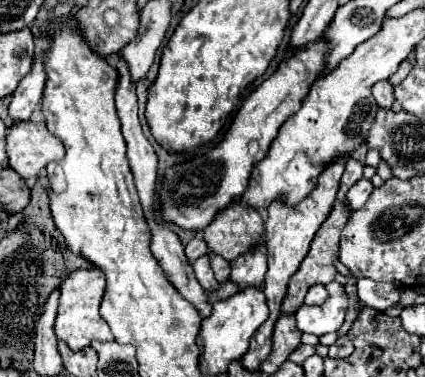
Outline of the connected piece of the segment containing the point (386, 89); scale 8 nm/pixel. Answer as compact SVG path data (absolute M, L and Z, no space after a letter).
M378 81L374 87L372 87L372 95L376 99L376 103L384 109L390 109L392 101L394 101L394 87L390 81Z

